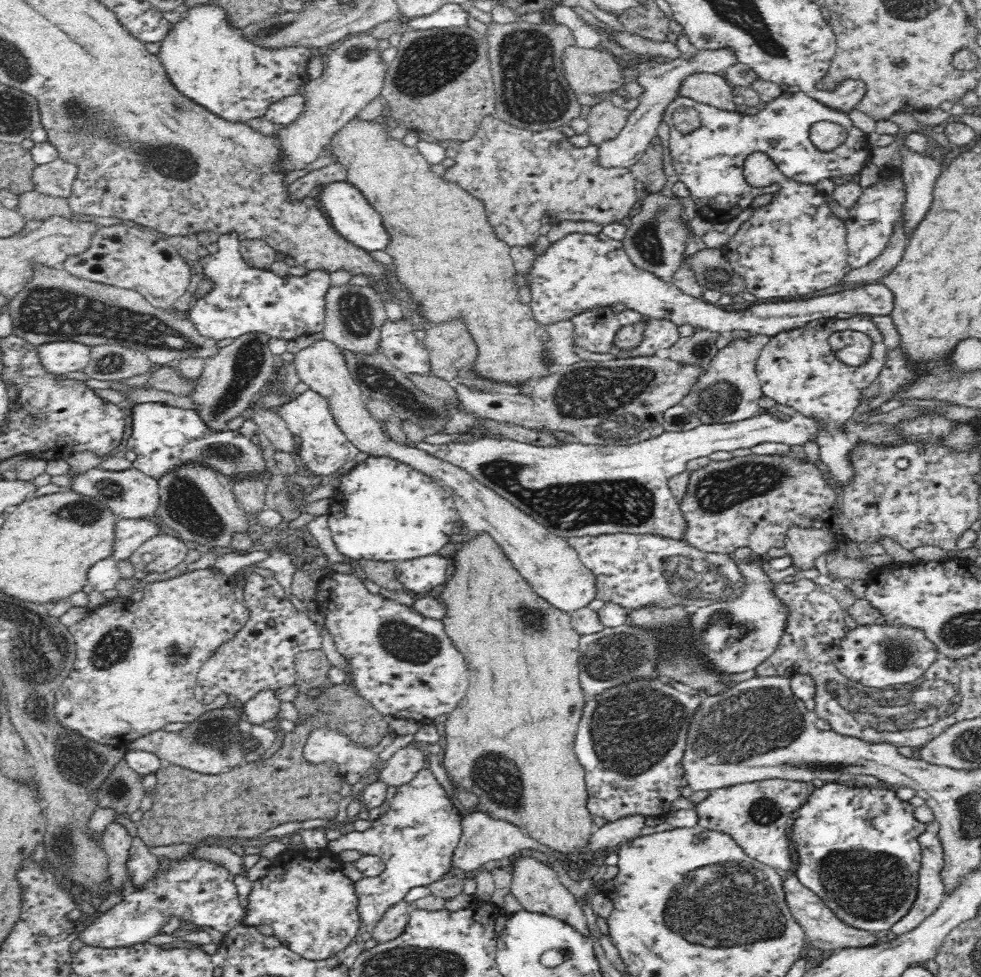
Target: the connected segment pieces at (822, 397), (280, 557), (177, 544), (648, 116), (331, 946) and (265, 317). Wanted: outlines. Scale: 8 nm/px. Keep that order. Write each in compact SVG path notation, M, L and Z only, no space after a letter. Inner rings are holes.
M853 315L847 319L818 319L802 328L778 334L762 348L756 362L756 374L764 395L773 398L778 404L791 406L810 418L820 418L827 423L827 429L819 434L817 442L819 457L830 468L831 479L843 487L852 486L852 482L856 480L851 454L857 444L852 444L848 436L840 432L841 423L854 414L860 404L862 392L879 377L887 361L886 344L871 317ZM844 330L856 330L872 340L871 357L858 368L839 361L830 347L829 338Z
M274 550L270 553L270 556L266 560L262 560L257 563L259 568L266 568L266 570L272 570L274 572L273 578L284 588L286 592L286 598L298 609L300 612L304 612L305 604L296 598L292 594L291 584L294 578L294 574L298 569L298 565L292 562L290 558L290 552L284 550Z
M158 535L149 538L140 548L134 551L129 558L135 570L142 572L172 572L178 563L186 561L186 554L190 545L172 535ZM150 552L154 559L149 563L142 561L142 556Z
M724 48L701 50L688 60L674 59L671 61L660 59L660 57L646 57L630 50L628 54L624 55L623 63L632 63L636 67L636 71L638 71L637 82L644 88L644 92L637 98L639 104L635 110L628 114L626 124L618 136L599 145L599 158L602 159L603 166L630 168L642 158L642 154L650 146L650 140L656 134L656 128L660 126L662 120L666 120L664 113L669 104L675 98L680 97L680 87L683 80L697 72L718 74L718 72L736 64L737 60L732 50Z
M329 847L320 850L313 850L306 848L300 848L297 850L286 850L286 852L282 853L278 856L277 869L273 868L267 872L267 875L255 880L253 882L253 887L249 893L249 903L247 905L247 917L241 922L242 925L246 926L260 926L262 924L268 924L273 928L274 935L278 938L282 939L283 943L289 947L292 952L299 954L306 958L306 960L311 961L324 961L327 958L333 957L336 953L344 950L351 942L356 938L357 932L360 928L360 919L358 913L356 912L356 893L354 890L354 882L346 877L342 873L342 869L340 868L340 862L333 862L330 860L330 855L332 854L332 850Z
M236 234L220 235L218 251L207 253L202 259L204 275L208 277L209 290L204 296L195 298L188 312L189 320L201 337L212 341L236 339L246 332L265 332L270 337L292 341L301 335L315 335L322 332L327 310L327 294L331 288L329 274L322 270L308 271L304 276L276 276L274 272L260 270L244 261L240 252L241 241Z

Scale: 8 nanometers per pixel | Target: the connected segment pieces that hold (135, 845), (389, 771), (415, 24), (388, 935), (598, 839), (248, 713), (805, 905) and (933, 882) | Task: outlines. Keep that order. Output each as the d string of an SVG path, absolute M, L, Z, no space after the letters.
M138 835L132 838L127 867L135 888L148 882L158 867L158 857L150 853L148 845Z
M407 745L384 762L375 779L384 782L388 788L398 788L400 785L408 784L419 770L427 767L428 762L423 753L415 746Z
M456 3L444 4L440 9L427 16L413 17L407 20L410 30L428 30L433 28L452 28L467 24L469 14Z
M402 899L396 904L392 904L383 914L381 921L377 922L373 930L373 940L386 942L386 940L396 938L397 935L402 934L409 921L410 913L416 909L415 902L405 902Z
M640 816L620 818L616 822L608 822L592 833L591 844L586 851L596 852L626 843L640 836L640 830L645 827L645 818Z
M265 689L258 692L253 698L241 705L242 712L248 720L248 724L274 725L282 703L276 696L276 689Z
M788 875L784 879L785 899L787 905L796 919L796 922L804 929L808 948L818 948L818 950L836 950L845 948L856 948L865 946L874 946L882 943L882 938L878 938L876 932L870 930L860 930L854 926L848 926L848 923L840 919L835 911L831 909L828 903L824 902L818 894L812 892L807 886L804 886L799 878L794 875Z
M932 821L917 838L922 847L917 897L910 906L908 914L891 926L891 931L896 935L914 930L940 906L946 894L942 878L945 854L939 832L940 823Z

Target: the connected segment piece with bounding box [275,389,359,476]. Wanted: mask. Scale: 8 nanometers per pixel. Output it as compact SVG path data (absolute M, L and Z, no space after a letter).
M307 390L284 403L275 411L287 422L288 428L299 437L299 463L303 463L314 475L329 475L342 468L346 462L358 456L356 448L336 424L328 399L314 390Z

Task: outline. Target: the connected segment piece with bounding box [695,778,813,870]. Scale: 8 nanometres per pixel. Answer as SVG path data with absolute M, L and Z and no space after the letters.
M782 778L740 783L710 791L709 797L695 806L698 828L731 834L750 858L769 869L792 870L796 855L790 850L790 814L798 811L811 795L813 787L805 782Z

